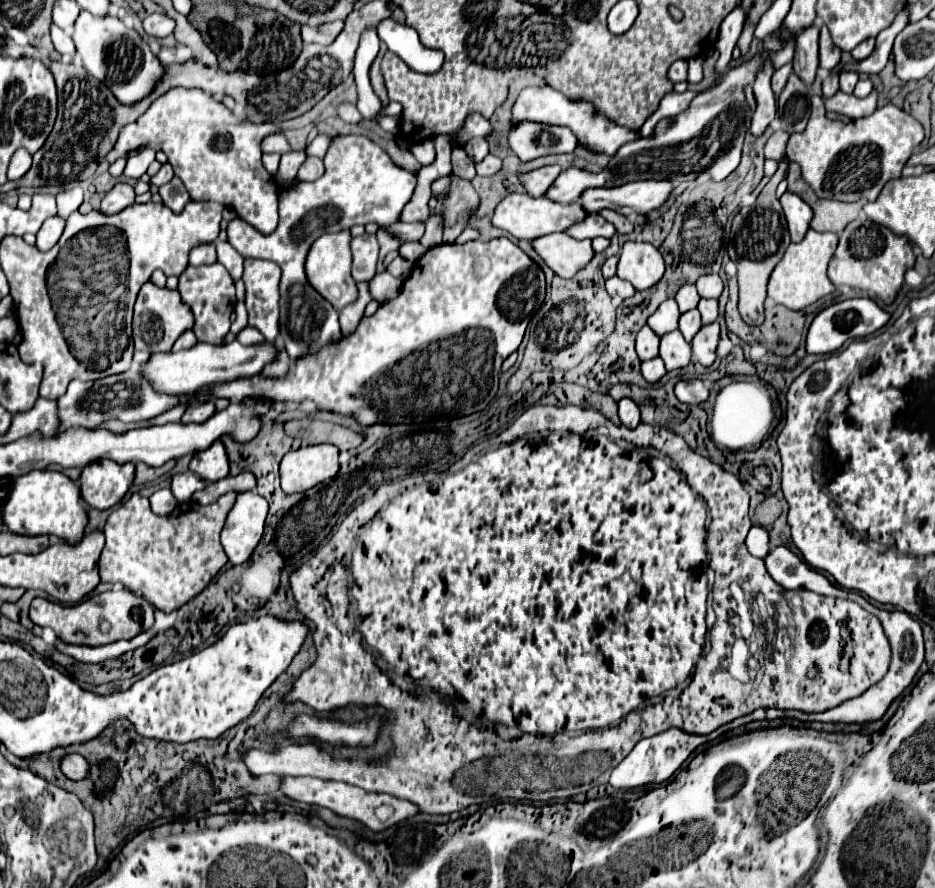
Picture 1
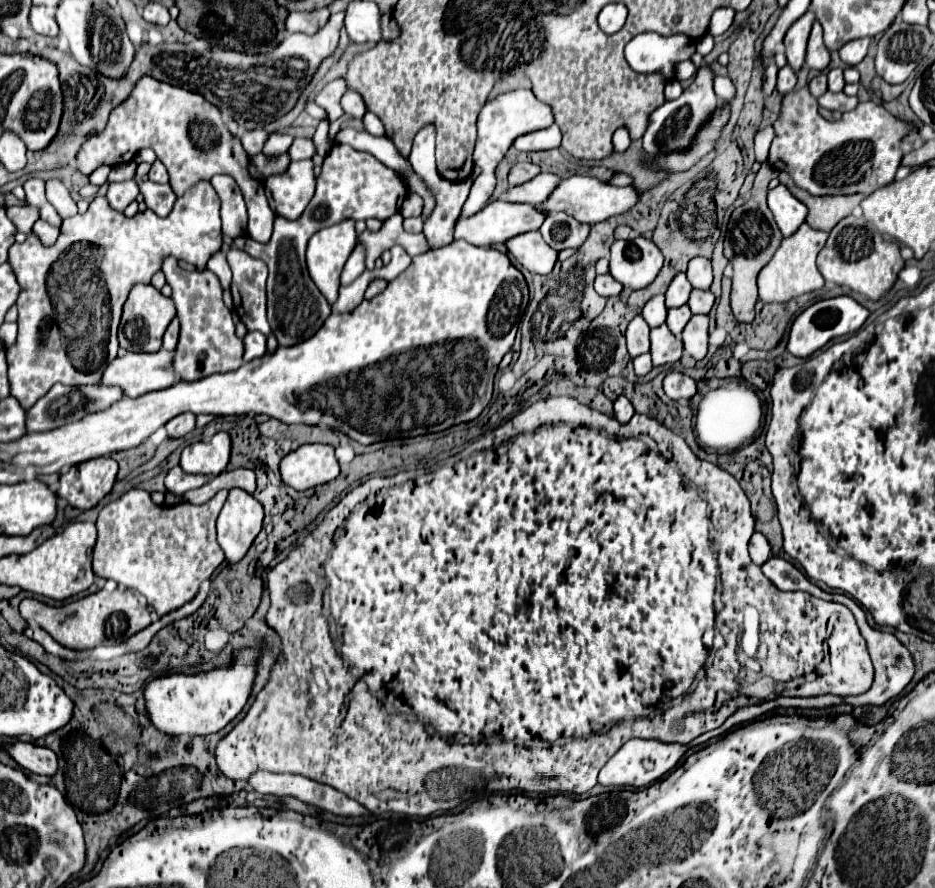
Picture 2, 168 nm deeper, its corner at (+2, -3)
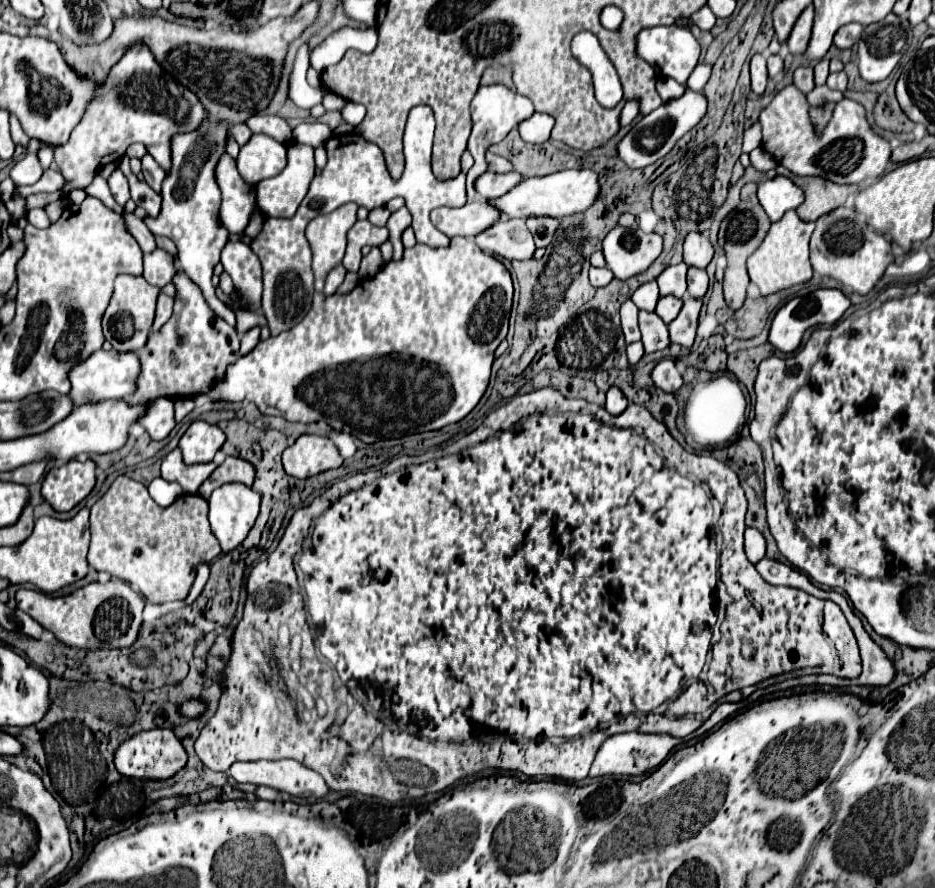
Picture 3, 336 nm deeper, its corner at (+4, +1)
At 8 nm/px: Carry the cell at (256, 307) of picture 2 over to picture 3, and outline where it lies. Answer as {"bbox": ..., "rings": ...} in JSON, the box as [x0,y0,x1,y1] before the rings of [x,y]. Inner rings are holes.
{"bbox":[221,242,261,310],"rings":[[[227,242],[221,252],[221,264],[231,276],[235,290],[243,296],[243,310],[261,310],[261,262],[245,242]]]}

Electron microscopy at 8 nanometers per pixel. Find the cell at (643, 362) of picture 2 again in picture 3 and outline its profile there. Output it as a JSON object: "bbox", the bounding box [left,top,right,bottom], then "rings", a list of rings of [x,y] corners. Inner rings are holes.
{"bbox":[627,342,645,366],"rings":[[[633,342],[627,346],[627,358],[629,358],[631,366],[635,366],[643,358],[643,354],[645,354],[645,350],[643,350],[641,342]]]}

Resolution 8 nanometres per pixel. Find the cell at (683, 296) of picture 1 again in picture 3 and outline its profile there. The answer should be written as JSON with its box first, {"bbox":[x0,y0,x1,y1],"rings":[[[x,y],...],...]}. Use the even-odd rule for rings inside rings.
{"bbox":[657,264,687,298],"rings":[[[677,264],[677,266],[669,266],[661,272],[661,276],[657,278],[661,296],[677,296],[683,298],[687,292],[687,282],[685,282],[685,274],[687,274],[687,264]]]}

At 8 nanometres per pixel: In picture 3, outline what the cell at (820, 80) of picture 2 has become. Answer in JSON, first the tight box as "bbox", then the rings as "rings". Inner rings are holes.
{"bbox":[793,68,815,92],"rings":[[[797,68],[795,74],[793,74],[793,84],[803,92],[811,92],[815,88],[815,82],[813,82],[813,68]]]}

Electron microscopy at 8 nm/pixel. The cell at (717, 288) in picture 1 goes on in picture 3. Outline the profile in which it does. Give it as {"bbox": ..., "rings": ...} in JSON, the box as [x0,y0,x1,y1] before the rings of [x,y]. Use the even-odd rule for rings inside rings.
{"bbox":[683,232,713,270],"rings":[[[697,232],[687,234],[683,250],[685,250],[683,262],[687,266],[695,266],[695,268],[705,270],[707,264],[711,262],[711,258],[713,258],[713,246],[711,246],[711,242],[707,240],[705,234],[697,234]]]}

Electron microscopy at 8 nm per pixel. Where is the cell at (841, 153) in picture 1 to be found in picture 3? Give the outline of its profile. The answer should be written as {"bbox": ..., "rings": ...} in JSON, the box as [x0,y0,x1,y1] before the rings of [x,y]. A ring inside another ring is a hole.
{"bbox":[759,84,891,184],"rings":[[[791,84],[775,94],[771,104],[761,112],[759,122],[763,126],[763,150],[795,176],[819,176],[835,184],[861,184],[881,176],[891,160],[889,142],[871,130],[865,108],[849,98],[837,102],[833,120],[823,132],[815,132],[807,98]]]}

